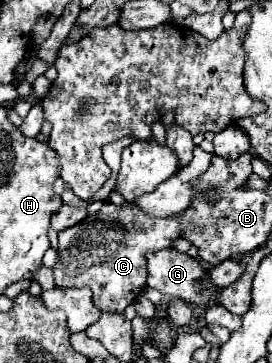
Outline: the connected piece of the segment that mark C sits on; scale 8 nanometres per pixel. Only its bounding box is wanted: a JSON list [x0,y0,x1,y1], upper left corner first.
[53,202,183,312]

